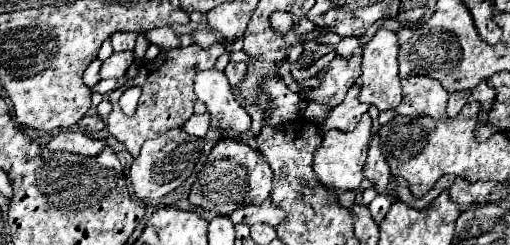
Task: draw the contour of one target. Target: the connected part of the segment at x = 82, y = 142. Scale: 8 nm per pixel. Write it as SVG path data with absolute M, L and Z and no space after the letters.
M62 131L62 133L54 135L52 141L46 147L52 149L52 151L64 149L64 151L70 151L70 153L94 157L106 147L106 141L92 139L86 133L82 133L82 131Z

